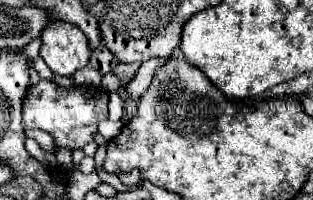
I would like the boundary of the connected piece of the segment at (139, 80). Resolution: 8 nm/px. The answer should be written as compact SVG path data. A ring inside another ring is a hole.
M149 60L149 62L145 62L145 64L137 70L135 78L131 80L131 84L129 84L129 88L127 88L127 94L129 94L133 100L139 100L139 98L143 96L143 92L149 88L151 80L155 78L157 68L163 66L165 62L167 62L167 60Z

